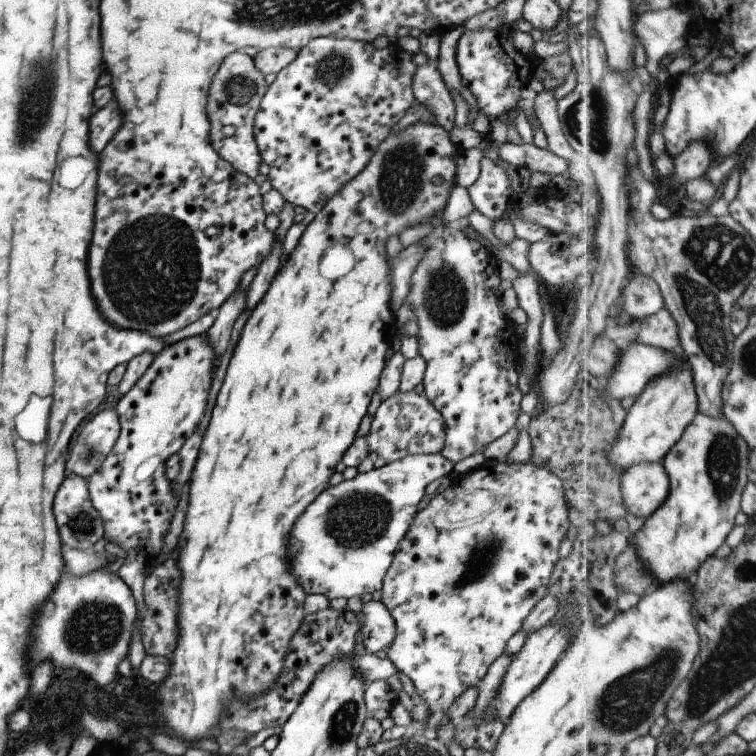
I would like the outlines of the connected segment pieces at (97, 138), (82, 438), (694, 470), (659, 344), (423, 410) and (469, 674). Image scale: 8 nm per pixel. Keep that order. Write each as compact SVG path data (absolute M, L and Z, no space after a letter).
M110 102L102 110L98 110L90 120L92 150L102 152L106 144L114 138L114 134L120 130L120 126L122 126L122 110L118 102Z
M102 410L84 424L78 438L70 446L68 472L89 479L102 466L112 447L116 444L121 424L116 410Z
M698 413L697 419L689 426L680 443L665 458L665 465L672 479L672 494L664 506L660 507L634 536L630 539L630 546L634 544L640 558L648 564L654 578L670 584L677 580L684 581L694 578L696 573L712 558L718 550L726 544L728 534L736 526L736 516L743 512L743 496L748 481L750 467L750 444L738 432L738 427L726 415L714 418Z
M667 306L664 307L664 310L644 318L635 339L650 346L654 345L656 348L676 352L676 354L682 355L685 352L680 336L680 324L678 324L678 320L674 318L674 313L670 312Z
M415 390L402 392L386 398L373 413L373 421L366 440L368 452L375 452L386 459L387 463L402 460L405 456L440 453L444 448L446 425L442 414L430 404L430 401Z
M485 459L485 461L474 470L463 476L451 480L451 484L445 492L434 496L426 508L418 511L414 517L408 532L400 541L399 549L386 576L383 580L382 602L390 610L396 624L396 636L394 642L388 648L388 658L394 662L398 671L408 676L416 687L417 700L423 702L430 710L430 716L425 723L425 733L435 736L434 732L438 726L445 725L450 721L448 708L465 690L477 687L486 676L493 662L502 654L508 644L508 640L523 628L525 618L532 609L546 596L554 566L558 562L565 548L572 538L573 529L569 522L569 504L565 497L562 480L546 468L538 468L530 461L512 462Z

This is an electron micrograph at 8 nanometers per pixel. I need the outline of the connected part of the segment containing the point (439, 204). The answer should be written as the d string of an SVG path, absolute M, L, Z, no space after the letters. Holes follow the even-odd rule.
M416 122L408 126L406 130L398 134L388 134L380 146L374 150L372 160L366 164L366 168L356 174L350 182L344 184L344 188L332 196L324 208L316 214L315 218L304 230L294 251L276 272L274 280L270 282L266 290L266 298L262 298L260 306L254 310L250 320L246 322L240 340L236 342L234 354L230 358L224 384L220 388L220 394L216 399L216 405L210 410L205 425L203 427L203 439L200 443L200 452L194 463L191 474L190 495L188 496L188 512L184 520L184 526L178 538L178 568L182 574L180 582L180 592L178 592L178 646L172 656L172 666L168 678L162 682L158 688L156 700L160 716L166 722L166 728L176 734L176 738L184 742L196 742L204 740L208 736L217 736L220 732L220 718L224 714L224 706L230 700L244 700L250 702L256 696L268 692L276 680L279 680L280 672L284 668L284 658L289 650L289 644L294 634L302 626L302 620L306 616L304 612L304 600L306 592L304 588L296 582L296 576L292 574L292 566L288 560L288 540L290 540L290 530L294 528L294 522L304 514L304 510L318 498L320 492L326 490L330 476L334 474L334 466L340 462L344 452L352 446L356 432L360 428L362 418L366 416L370 401L380 382L380 375L386 366L386 350L390 348L394 337L397 336L397 324L394 324L394 316L390 312L390 280L392 272L388 270L388 260L384 242L391 236L396 236L398 232L421 224L427 218L434 218L440 210L444 210L448 204L448 198L452 194L455 186L454 175L456 175L456 159L459 148L452 144L449 132L438 124L428 124L428 122ZM330 256L330 264L348 264L348 274L338 276L338 278L326 278L320 272L320 262L328 262L326 258Z

